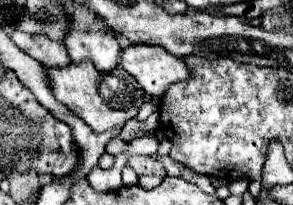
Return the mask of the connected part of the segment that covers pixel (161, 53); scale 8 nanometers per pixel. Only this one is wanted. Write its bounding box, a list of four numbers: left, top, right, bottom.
[117,45,189,97]

